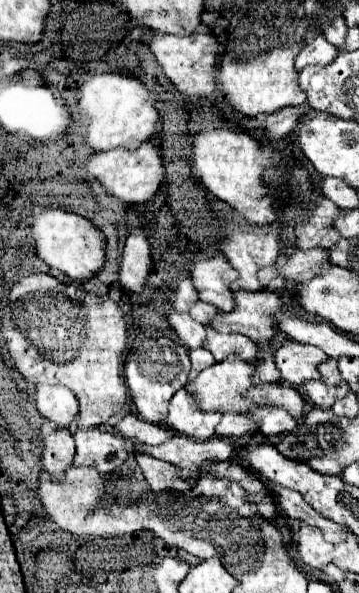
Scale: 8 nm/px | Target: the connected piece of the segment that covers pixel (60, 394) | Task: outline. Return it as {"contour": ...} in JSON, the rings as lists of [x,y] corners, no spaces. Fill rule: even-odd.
{"contour":[[[39,385],[35,393],[37,411],[57,425],[57,429],[67,427],[79,413],[77,397],[67,387]]]}

